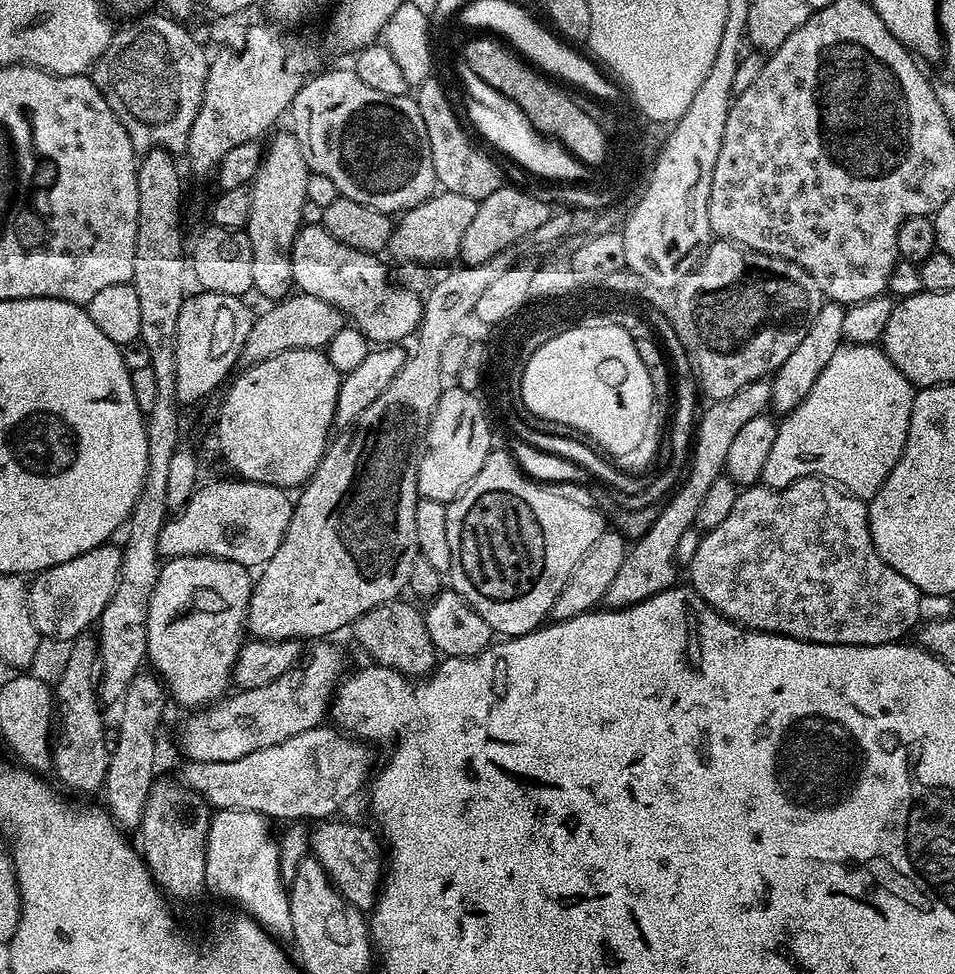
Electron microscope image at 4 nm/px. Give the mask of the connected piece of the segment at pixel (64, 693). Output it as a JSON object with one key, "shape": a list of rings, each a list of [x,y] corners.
{"shape":[[[91,635],[77,636],[71,641],[68,657],[64,660],[64,673],[54,684],[54,700],[64,707],[64,725],[60,728],[60,741],[55,741],[50,752],[50,764],[56,776],[72,792],[96,792],[104,787],[108,773],[109,754],[105,747],[106,729],[100,721],[102,704],[97,687],[101,679],[101,661],[98,644]]]}

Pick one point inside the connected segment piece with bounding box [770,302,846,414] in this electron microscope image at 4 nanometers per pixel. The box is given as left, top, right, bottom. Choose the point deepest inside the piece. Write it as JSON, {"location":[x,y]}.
{"location":[791,383]}

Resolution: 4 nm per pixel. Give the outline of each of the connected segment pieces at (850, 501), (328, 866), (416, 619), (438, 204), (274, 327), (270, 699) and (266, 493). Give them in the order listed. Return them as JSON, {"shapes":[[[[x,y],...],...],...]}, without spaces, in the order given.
{"shapes":[[[[807,476],[785,488],[767,486],[748,486],[737,495],[730,514],[717,528],[701,535],[698,554],[694,554],[692,563],[686,572],[692,575],[690,587],[698,593],[710,608],[720,613],[725,620],[731,620],[754,632],[774,632],[777,636],[789,636],[795,640],[808,640],[811,644],[895,644],[903,641],[908,631],[917,627],[921,619],[918,602],[921,592],[917,590],[898,570],[891,568],[878,554],[868,529],[868,506],[858,496],[853,496],[843,488],[822,480],[819,476]]],[[[329,818],[317,823],[310,832],[311,855],[324,868],[325,874],[341,898],[363,914],[371,913],[375,908],[386,875],[386,852],[382,847],[381,837],[371,827],[369,828],[343,824],[340,818]]],[[[395,600],[362,615],[352,626],[357,642],[375,659],[379,667],[394,669],[409,678],[429,675],[437,665],[438,653],[430,638],[424,615],[412,605]]],[[[437,191],[416,208],[409,208],[395,221],[387,251],[396,260],[409,260],[412,264],[440,264],[443,260],[456,260],[460,255],[462,238],[478,214],[478,202],[466,194]]],[[[303,294],[289,295],[283,300],[275,301],[261,316],[259,313],[253,319],[246,346],[242,346],[239,363],[251,366],[266,362],[278,354],[286,354],[290,350],[323,349],[345,324],[346,320],[341,312],[322,302],[322,298]]],[[[328,648],[325,652],[314,653],[308,665],[302,668],[292,668],[282,674],[282,678],[274,678],[274,682],[266,686],[237,691],[237,696],[229,695],[211,710],[193,711],[180,732],[180,744],[188,755],[187,759],[234,762],[238,758],[246,758],[246,754],[254,754],[254,750],[286,742],[286,738],[294,738],[294,734],[302,734],[302,730],[321,727],[323,720],[320,719],[329,715],[342,676],[340,656],[334,649]]],[[[231,479],[201,483],[187,504],[164,521],[159,545],[161,557],[213,556],[238,562],[249,570],[259,570],[274,558],[278,546],[282,546],[286,526],[290,526],[293,497],[273,484]]]]}

